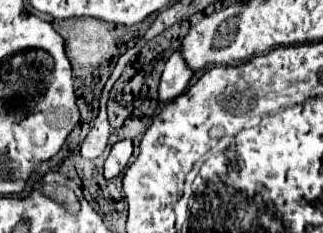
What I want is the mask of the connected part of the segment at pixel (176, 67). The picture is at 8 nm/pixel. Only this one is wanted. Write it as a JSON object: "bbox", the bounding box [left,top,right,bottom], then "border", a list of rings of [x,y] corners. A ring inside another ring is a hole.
{"bbox":[159,52,191,102],"border":[[[175,52],[167,64],[165,70],[161,74],[161,82],[159,82],[159,102],[171,102],[175,96],[183,94],[187,90],[187,84],[191,80],[191,70],[187,68],[185,60],[181,58],[179,52]]]}

